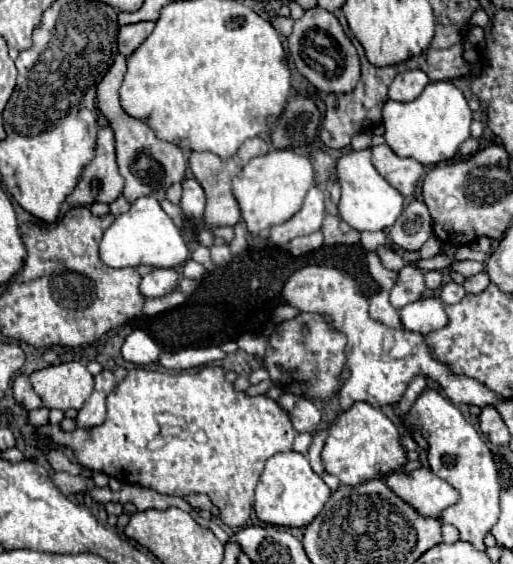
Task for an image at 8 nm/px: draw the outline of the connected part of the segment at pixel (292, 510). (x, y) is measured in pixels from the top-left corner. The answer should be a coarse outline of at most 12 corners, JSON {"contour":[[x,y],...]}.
{"contour":[[294,450],[256,484],[264,524],[308,526],[332,490]]}

